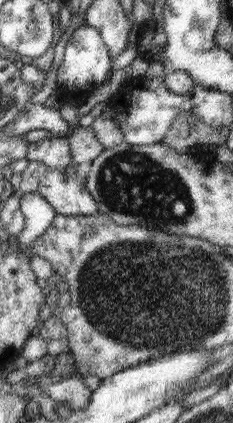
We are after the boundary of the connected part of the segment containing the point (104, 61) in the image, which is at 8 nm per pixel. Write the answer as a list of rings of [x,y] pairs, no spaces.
[[[83,24],[78,27],[66,43],[64,58],[62,59],[62,63],[57,72],[58,83],[56,92],[60,93],[60,101],[62,101],[63,104],[73,102],[76,106],[84,103],[95,89],[98,89],[110,78],[112,75],[112,65],[113,59],[110,57],[108,48],[104,45],[101,33],[95,27],[90,25]]]

